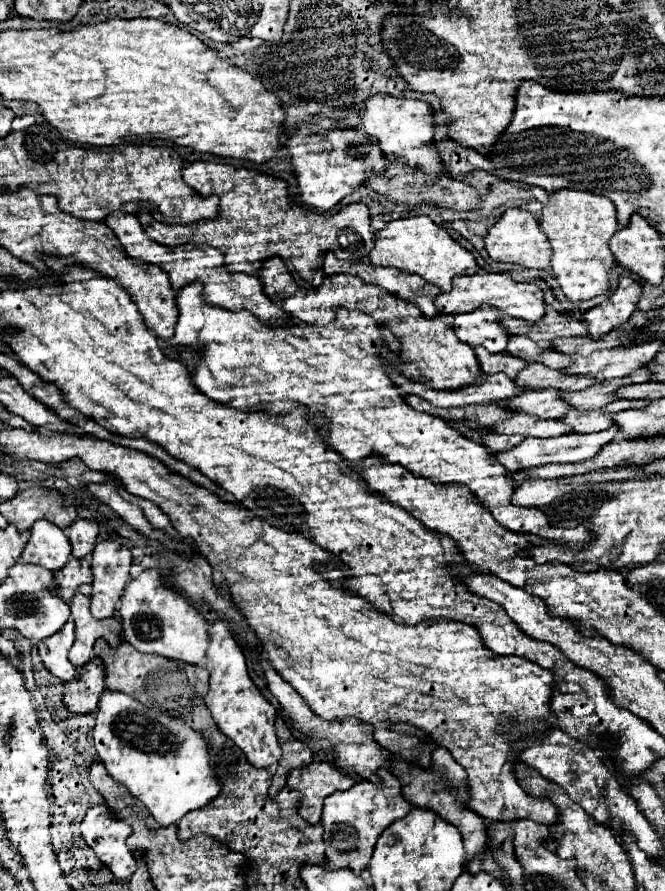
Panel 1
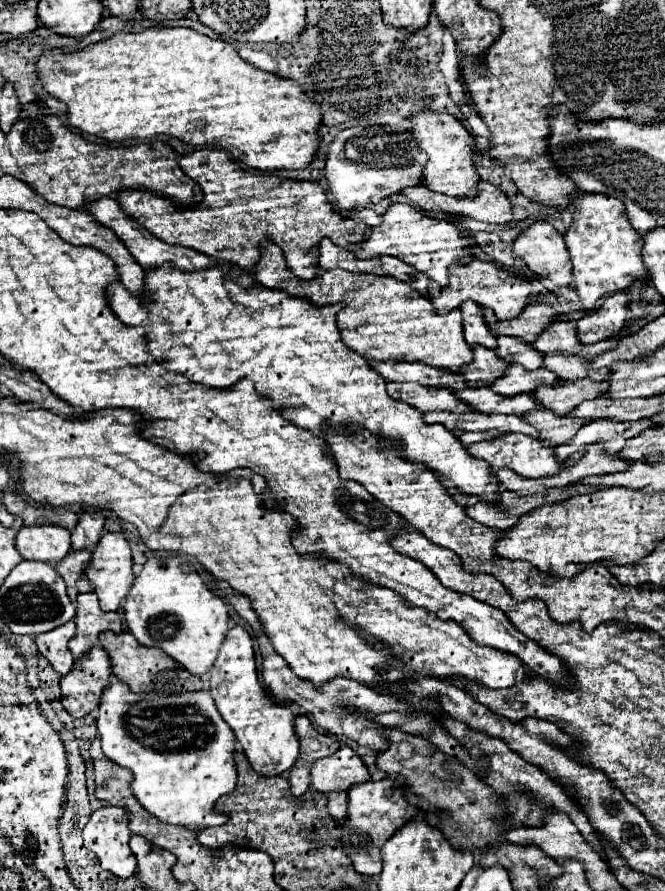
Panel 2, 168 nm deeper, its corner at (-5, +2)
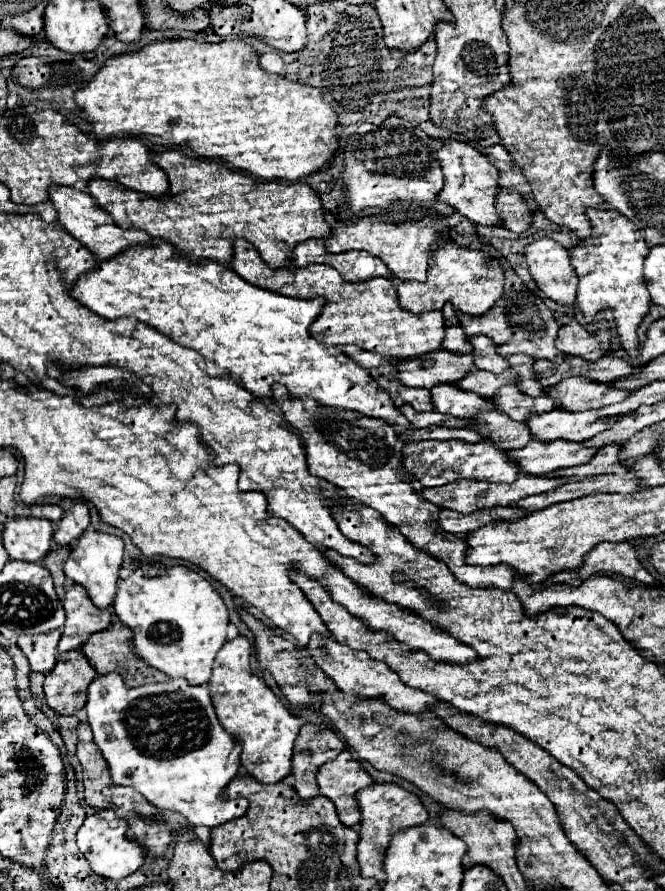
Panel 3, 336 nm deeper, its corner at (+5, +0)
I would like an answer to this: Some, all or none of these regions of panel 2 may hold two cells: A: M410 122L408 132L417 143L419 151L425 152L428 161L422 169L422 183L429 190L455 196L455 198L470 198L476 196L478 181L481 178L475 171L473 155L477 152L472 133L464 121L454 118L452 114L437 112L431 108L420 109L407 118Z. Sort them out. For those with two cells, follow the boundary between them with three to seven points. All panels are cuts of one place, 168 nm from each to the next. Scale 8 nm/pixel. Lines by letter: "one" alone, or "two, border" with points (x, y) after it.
A: one

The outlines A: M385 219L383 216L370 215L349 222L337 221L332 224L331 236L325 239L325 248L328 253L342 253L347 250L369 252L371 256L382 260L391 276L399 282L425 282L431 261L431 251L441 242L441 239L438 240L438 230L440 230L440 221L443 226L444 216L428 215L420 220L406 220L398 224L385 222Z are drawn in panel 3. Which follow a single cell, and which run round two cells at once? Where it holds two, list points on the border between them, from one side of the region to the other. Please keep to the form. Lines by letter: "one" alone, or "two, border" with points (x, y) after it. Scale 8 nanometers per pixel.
A: one

